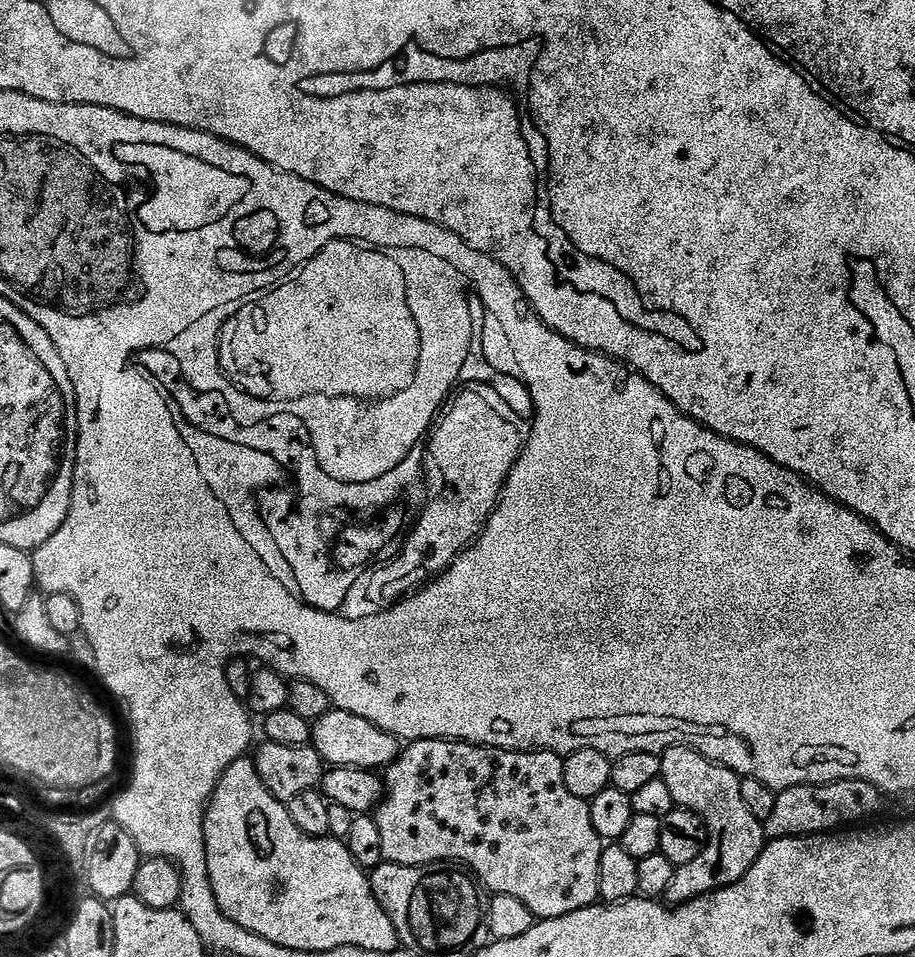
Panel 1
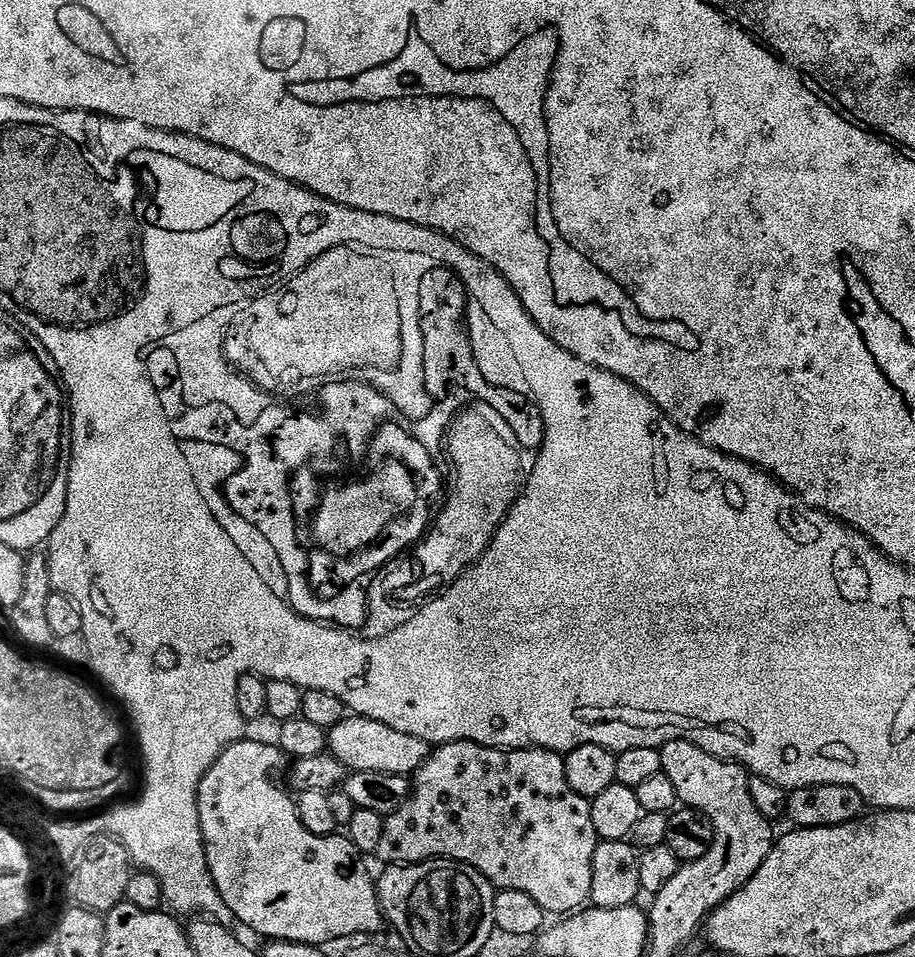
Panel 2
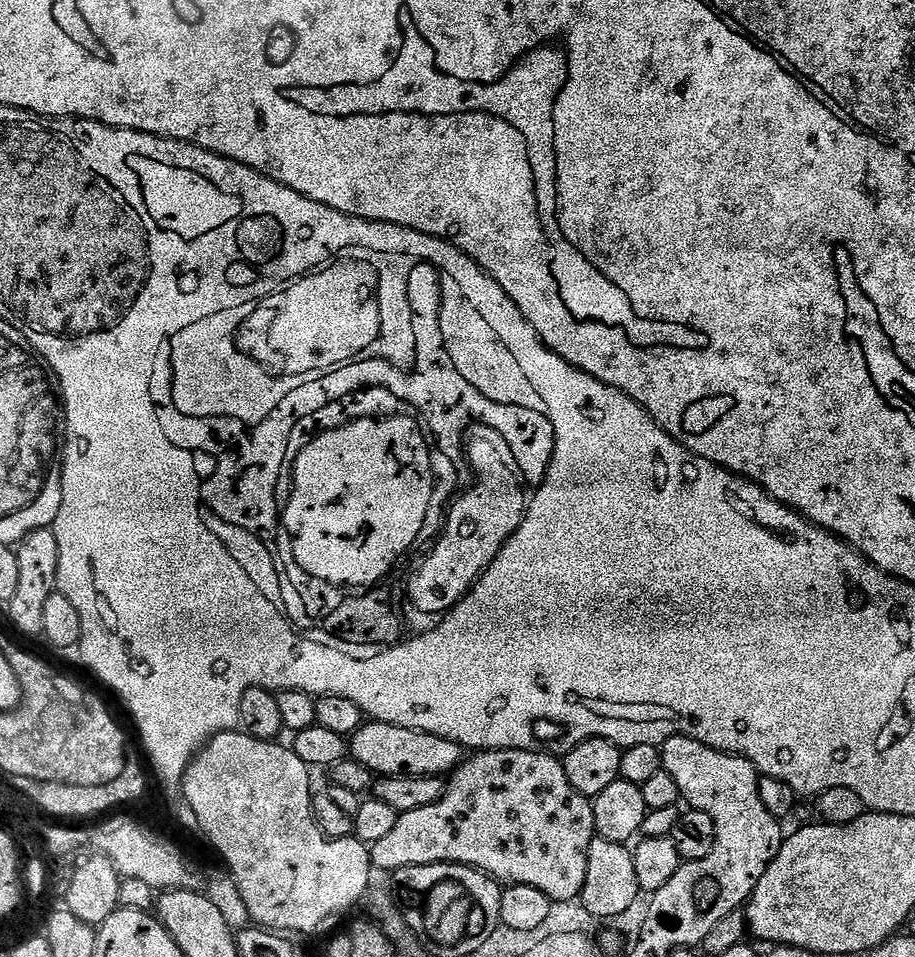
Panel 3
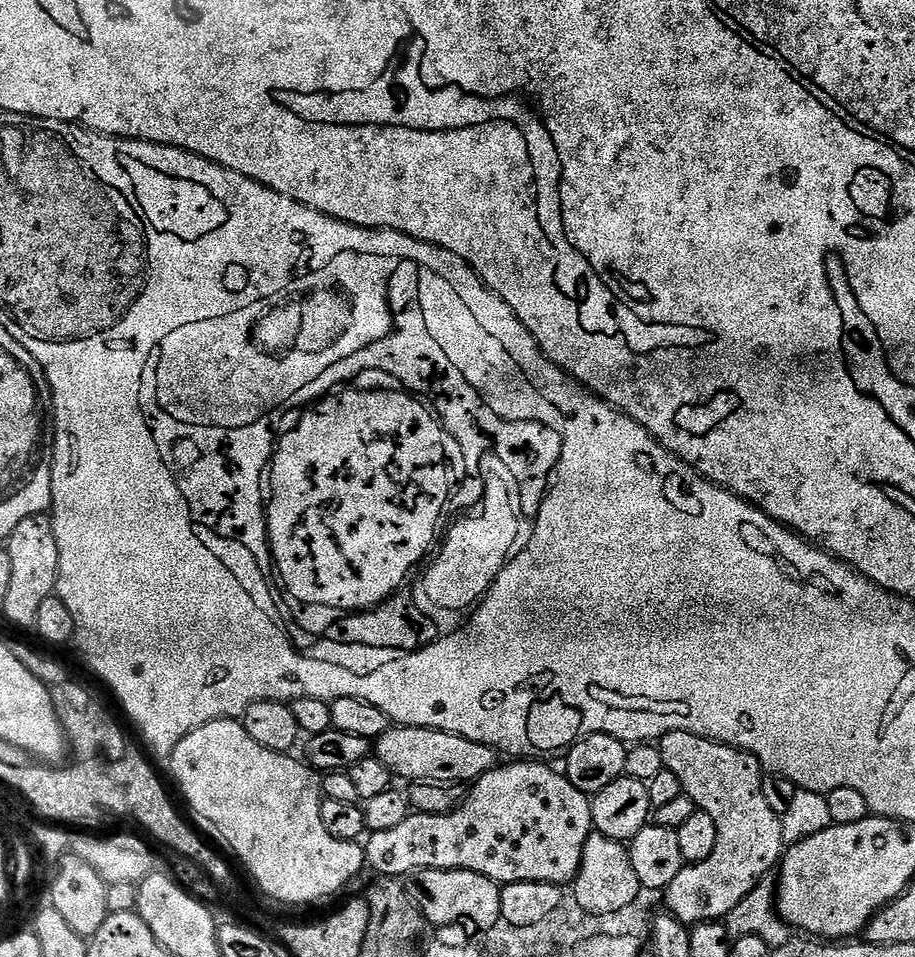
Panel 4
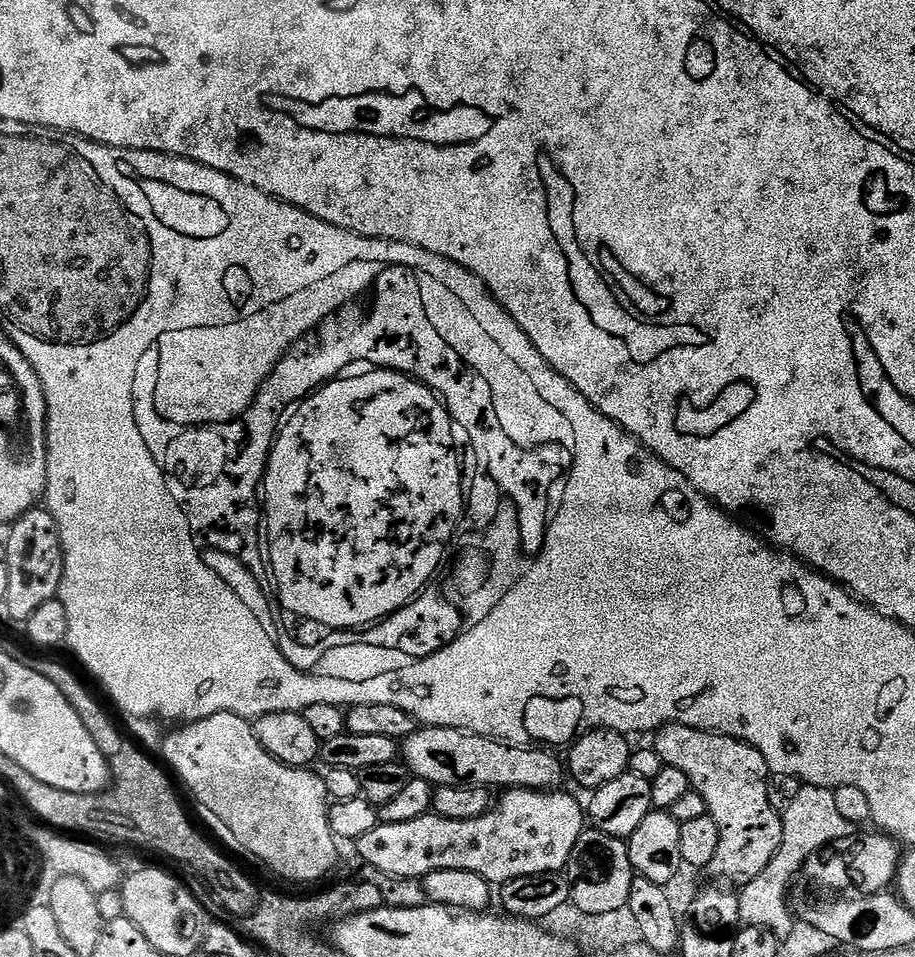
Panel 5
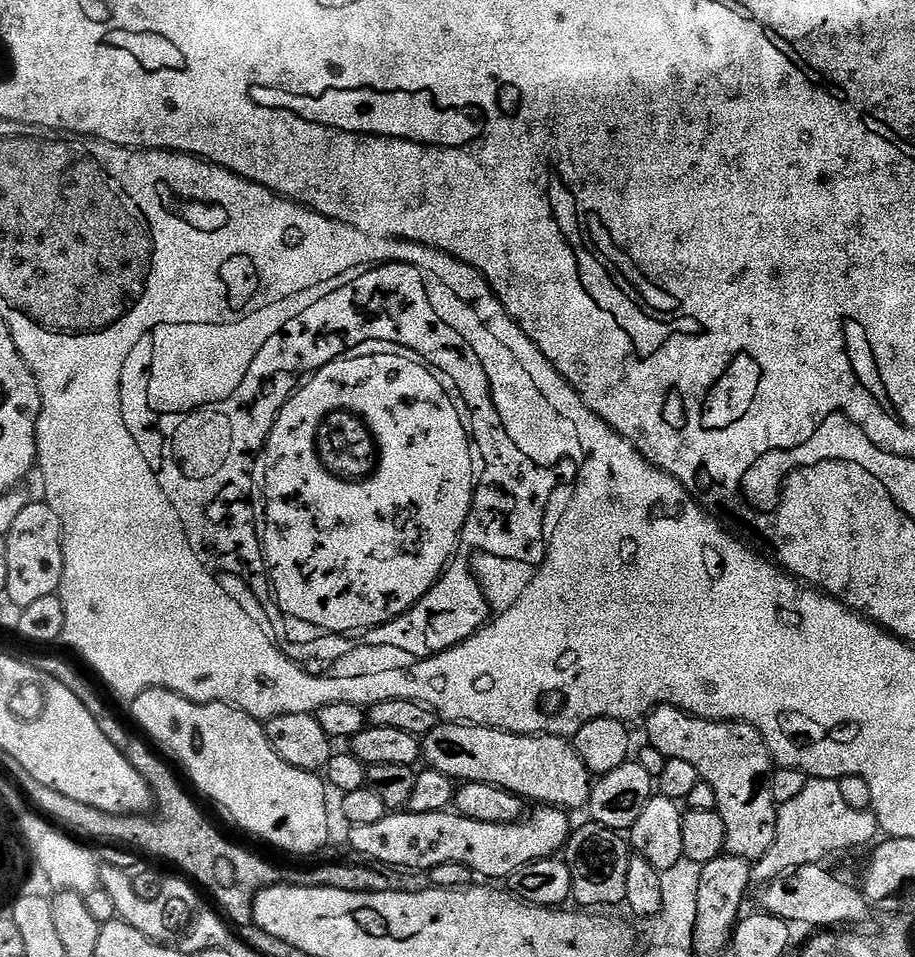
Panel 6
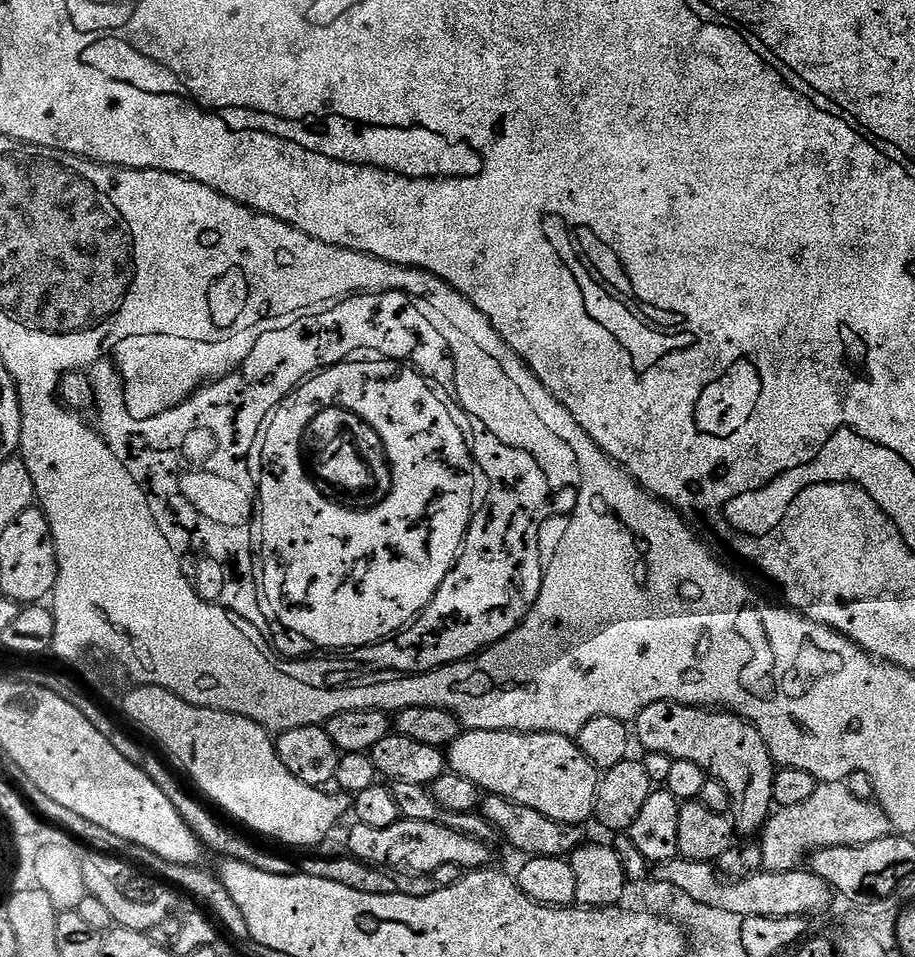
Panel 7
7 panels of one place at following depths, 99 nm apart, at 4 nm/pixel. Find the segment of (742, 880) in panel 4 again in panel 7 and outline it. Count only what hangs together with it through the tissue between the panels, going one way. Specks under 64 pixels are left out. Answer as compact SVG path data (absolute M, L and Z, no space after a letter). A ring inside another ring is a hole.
M654 702L636 716L634 740L637 745L644 747L645 753L666 754L672 761L695 762L697 766L702 766L709 778L722 782L732 799L730 816L734 821L735 831L739 835L741 832L748 836L744 838L755 837L772 815L774 757L770 754L762 734L744 717L728 710L695 708L689 704L674 702Z

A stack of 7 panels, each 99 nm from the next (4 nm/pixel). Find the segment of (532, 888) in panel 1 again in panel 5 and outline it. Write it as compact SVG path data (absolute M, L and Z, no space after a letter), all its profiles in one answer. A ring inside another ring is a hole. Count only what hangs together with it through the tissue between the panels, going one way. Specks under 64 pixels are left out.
M510 788L503 793L504 796L495 801L486 814L482 814L478 818L470 818L469 820L447 820L435 814L429 814L422 818L414 818L414 822L398 822L397 824L377 823L374 830L370 830L370 834L362 834L360 840L355 841L354 848L356 852L365 861L367 867L382 870L382 874L390 874L391 876L401 876L402 878L410 878L411 880L420 880L430 875L431 872L438 870L470 870L474 874L478 874L484 880L493 886L503 886L508 884L514 878L522 878L523 876L533 876L534 874L546 874L547 872L564 872L570 862L570 854L574 854L574 846L578 846L578 838L586 831L586 808L583 803L579 804L570 793L565 790L541 790L538 788Z

